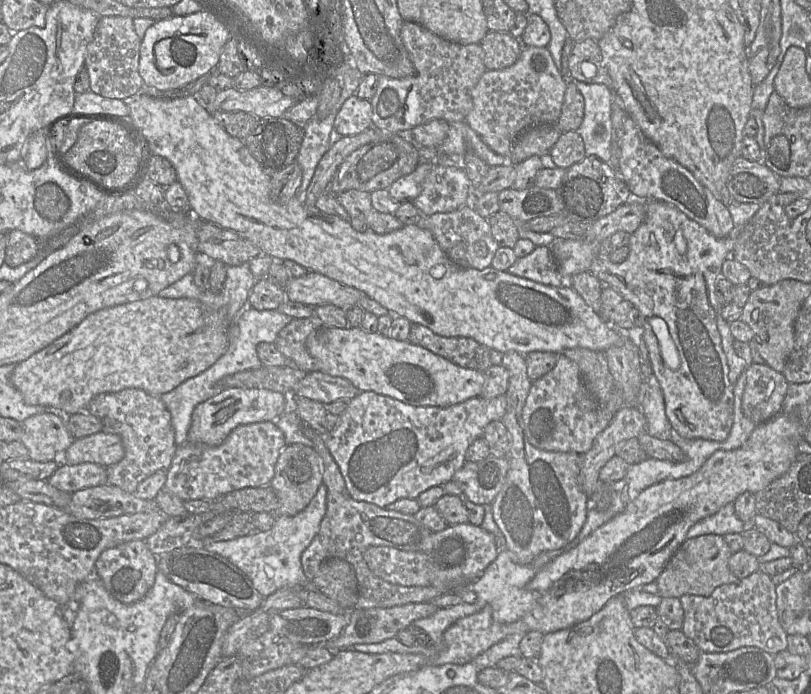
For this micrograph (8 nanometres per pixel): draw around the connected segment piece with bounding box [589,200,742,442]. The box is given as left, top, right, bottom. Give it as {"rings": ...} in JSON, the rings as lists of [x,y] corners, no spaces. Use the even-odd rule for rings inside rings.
{"rings":[[[658,200],[640,201],[644,201],[645,203],[646,214],[639,228],[631,234],[630,242],[628,244],[629,255],[627,259],[621,263],[613,263],[606,258],[597,257],[593,260],[589,272],[597,277],[604,287],[613,288],[620,293],[622,297],[636,307],[643,316],[644,341],[652,364],[653,373],[656,376],[664,395],[666,416],[674,431],[686,439],[706,439],[718,442],[725,441],[728,438],[733,425],[734,393],[733,385],[728,377],[729,366],[722,349],[721,336],[717,328],[716,317],[721,311],[715,294],[715,284],[718,278],[723,277],[722,264],[731,256],[736,243],[736,238],[742,228],[734,226],[730,235],[724,238],[717,238],[672,205]]]}

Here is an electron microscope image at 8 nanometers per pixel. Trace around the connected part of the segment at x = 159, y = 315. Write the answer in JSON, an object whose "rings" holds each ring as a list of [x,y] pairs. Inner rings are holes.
{"rings":[[[157,295],[88,315],[53,343],[16,364],[11,382],[26,404],[43,406],[63,416],[85,413],[95,396],[127,388],[138,388],[160,397],[212,366],[227,349],[228,331],[223,315],[207,312],[199,301]]]}

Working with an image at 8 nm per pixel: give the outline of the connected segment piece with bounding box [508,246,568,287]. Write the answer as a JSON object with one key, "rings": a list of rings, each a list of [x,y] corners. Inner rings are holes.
{"rings":[[[537,246],[529,255],[518,258],[508,272],[547,286],[568,285],[558,270],[550,246]]]}

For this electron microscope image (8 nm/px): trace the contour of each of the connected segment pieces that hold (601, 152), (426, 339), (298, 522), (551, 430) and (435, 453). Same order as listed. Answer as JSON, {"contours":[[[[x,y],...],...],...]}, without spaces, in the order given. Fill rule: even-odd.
{"contours":[[[[572,79],[584,99],[583,121],[576,131],[584,143],[585,155],[607,163],[611,158],[611,110],[614,91],[603,84],[586,84]]],[[[412,323],[408,341],[463,368],[485,373],[491,366],[489,349],[472,338],[443,337]]],[[[322,483],[310,503],[294,516],[277,516],[268,531],[252,533],[229,541],[207,543],[203,548],[224,557],[240,569],[259,594],[266,598],[283,587],[303,589],[308,579],[301,567],[301,554],[312,542],[326,513],[327,488]]],[[[561,354],[550,372],[531,383],[521,414],[521,426],[535,448],[583,455],[625,405],[616,386],[606,403],[598,403],[589,392],[577,364]]],[[[359,392],[348,401],[346,410],[339,416],[337,426],[324,437],[325,445],[337,464],[349,495],[385,508],[403,498],[417,499],[427,489],[443,486],[466,463],[469,446],[482,437],[484,428],[493,421],[502,421],[507,407],[506,395],[494,398],[474,397],[463,403],[440,408],[412,406],[375,392]]]]}

